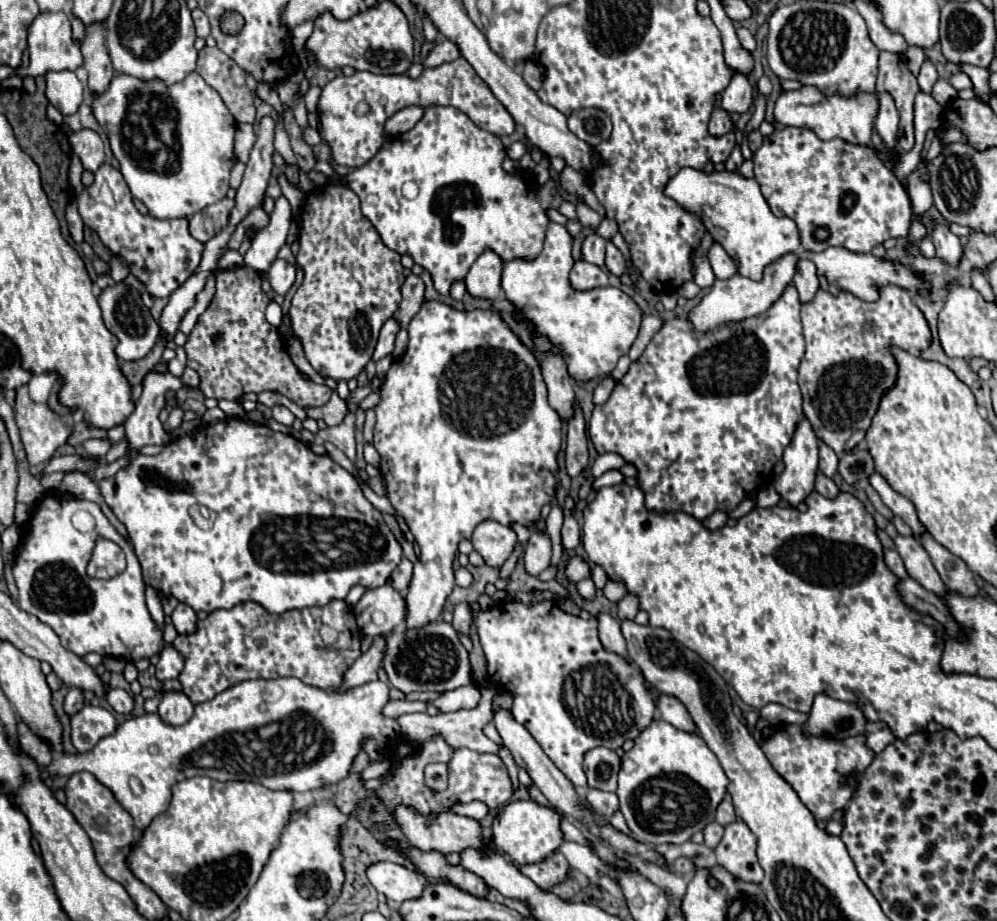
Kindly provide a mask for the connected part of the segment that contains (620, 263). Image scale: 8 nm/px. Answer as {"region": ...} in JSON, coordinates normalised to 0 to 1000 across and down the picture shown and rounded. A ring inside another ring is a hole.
{"region":[[[610,261],[610,265],[608,265],[608,291],[616,298],[616,300],[624,300],[624,298],[628,298],[630,295],[630,291],[628,291],[628,280],[624,278],[624,274]]]}

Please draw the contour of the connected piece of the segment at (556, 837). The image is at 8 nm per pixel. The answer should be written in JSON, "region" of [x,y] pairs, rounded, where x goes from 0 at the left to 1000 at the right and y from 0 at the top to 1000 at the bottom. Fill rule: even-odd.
{"region":[[[522,869],[508,873],[497,890],[495,890],[495,919],[508,927],[512,927],[520,938],[544,936],[550,927],[558,925],[566,914],[566,906],[562,899],[564,884],[558,877],[542,875],[536,869]]]}

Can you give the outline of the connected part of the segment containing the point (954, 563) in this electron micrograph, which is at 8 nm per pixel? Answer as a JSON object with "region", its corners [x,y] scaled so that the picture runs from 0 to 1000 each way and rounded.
{"region":[[[925,578],[921,586],[929,595],[929,599],[933,602],[937,617],[941,619],[945,632],[953,641],[957,641],[957,643],[961,643],[965,647],[977,647],[977,645],[983,643],[983,638],[977,632],[977,623],[971,619],[971,615],[961,604],[951,599],[945,591],[941,591],[933,582],[933,578]]]}

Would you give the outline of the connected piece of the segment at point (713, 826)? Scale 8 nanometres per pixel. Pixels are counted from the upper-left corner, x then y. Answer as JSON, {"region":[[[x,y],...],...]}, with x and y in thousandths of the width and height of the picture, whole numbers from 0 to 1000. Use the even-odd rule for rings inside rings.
{"region":[[[712,893],[708,895],[708,899],[704,901],[706,903],[706,916],[716,923],[720,919],[720,914],[724,912],[724,906],[726,906],[726,899],[720,895],[720,893]]]}

